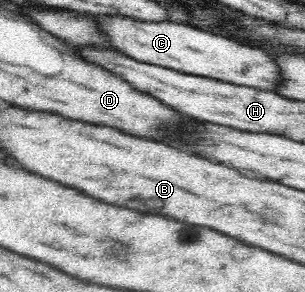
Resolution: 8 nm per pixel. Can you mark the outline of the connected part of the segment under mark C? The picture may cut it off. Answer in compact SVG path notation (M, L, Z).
M99 17L99 25L103 27L103 31L107 31L107 35L111 35L111 43L123 55L139 63L151 63L185 75L280 93L278 89L283 80L279 64L258 47L239 45L220 35L195 30L184 23L137 23L128 17Z

